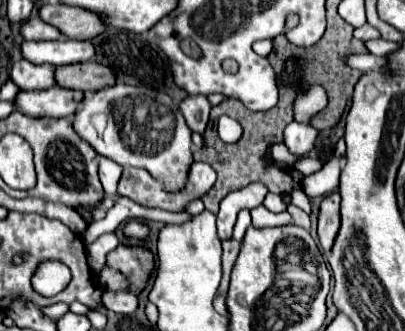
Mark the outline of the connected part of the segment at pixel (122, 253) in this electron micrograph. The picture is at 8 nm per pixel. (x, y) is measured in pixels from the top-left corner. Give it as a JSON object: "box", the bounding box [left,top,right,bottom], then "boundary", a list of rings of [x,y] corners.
{"box":[106,244,154,294],"boundary":[[[118,244],[112,252],[108,252],[106,266],[122,272],[130,282],[128,290],[140,294],[142,290],[146,290],[148,280],[154,272],[154,254],[146,244]]]}

